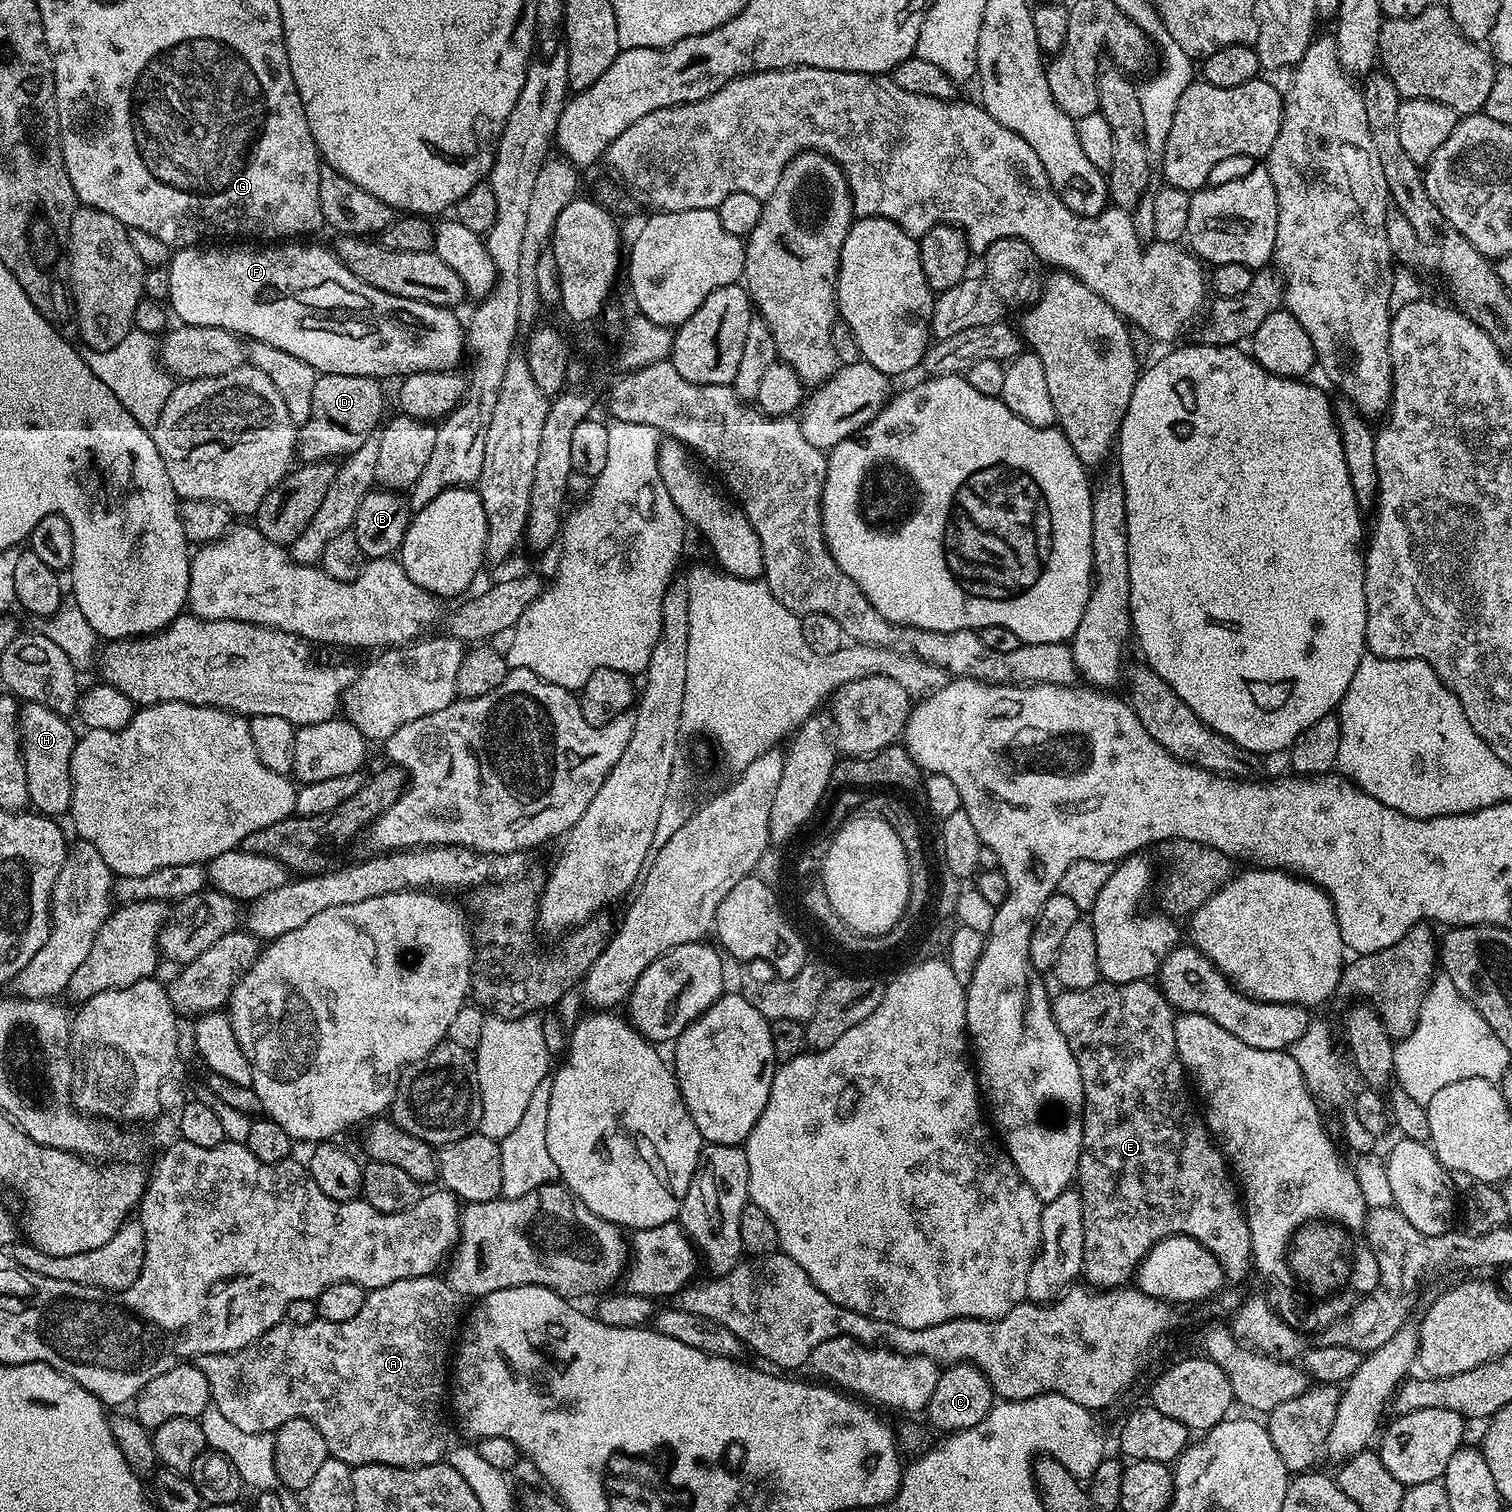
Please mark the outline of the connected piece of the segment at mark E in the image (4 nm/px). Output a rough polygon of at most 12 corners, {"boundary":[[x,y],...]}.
{"boundary":[[1148,980],[1057,991],[1082,1074],[1083,1279],[1168,1236],[1254,1272]]}

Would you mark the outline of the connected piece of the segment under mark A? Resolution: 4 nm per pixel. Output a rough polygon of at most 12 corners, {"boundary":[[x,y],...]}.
{"boundary":[[371,1289],[350,1322],[201,1356],[250,1434],[306,1418],[350,1465],[450,1447],[461,1297]]}

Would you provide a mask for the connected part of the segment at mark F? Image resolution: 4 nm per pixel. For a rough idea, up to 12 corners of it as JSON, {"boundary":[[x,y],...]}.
{"boundary":[[331,247],[171,253],[180,324],[323,374],[451,372],[450,308]]}

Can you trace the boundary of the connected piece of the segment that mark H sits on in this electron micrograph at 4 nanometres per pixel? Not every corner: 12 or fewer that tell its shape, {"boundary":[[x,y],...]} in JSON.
{"boundary":[[25,703],[18,731],[28,802],[41,816],[72,807],[78,732]]}

